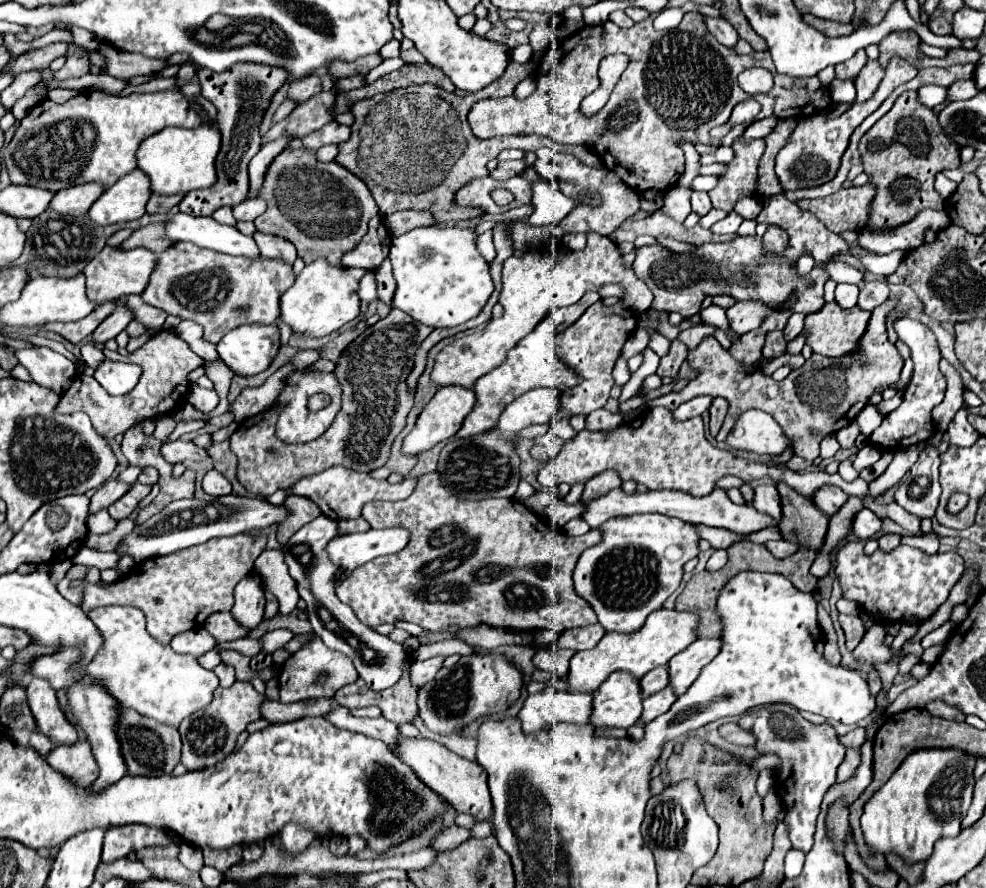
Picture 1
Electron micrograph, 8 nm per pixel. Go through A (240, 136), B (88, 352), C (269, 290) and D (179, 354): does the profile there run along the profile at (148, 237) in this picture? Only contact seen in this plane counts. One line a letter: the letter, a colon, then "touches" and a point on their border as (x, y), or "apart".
A: apart
B: apart
C: touches (165, 249)
D: apart

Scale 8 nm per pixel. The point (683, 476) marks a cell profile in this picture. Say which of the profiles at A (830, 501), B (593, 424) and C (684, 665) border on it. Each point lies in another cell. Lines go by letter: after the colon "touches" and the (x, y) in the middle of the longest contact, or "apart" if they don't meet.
A: touches (836, 487)
B: touches (603, 431)
C: apart

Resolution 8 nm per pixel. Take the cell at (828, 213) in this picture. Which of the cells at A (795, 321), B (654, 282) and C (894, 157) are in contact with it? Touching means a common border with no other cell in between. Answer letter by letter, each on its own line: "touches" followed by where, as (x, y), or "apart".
A: apart
B: touches (817, 218)
C: touches (872, 201)

